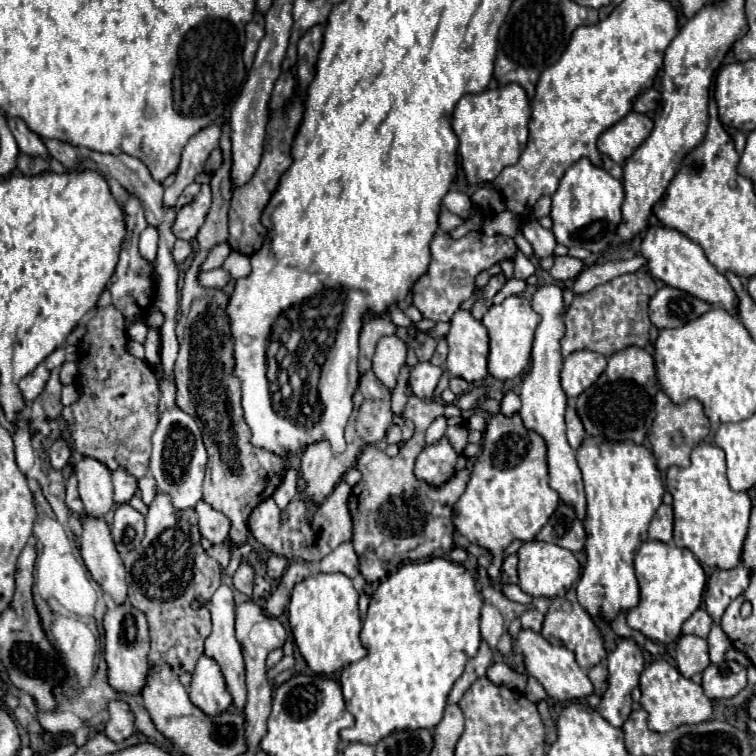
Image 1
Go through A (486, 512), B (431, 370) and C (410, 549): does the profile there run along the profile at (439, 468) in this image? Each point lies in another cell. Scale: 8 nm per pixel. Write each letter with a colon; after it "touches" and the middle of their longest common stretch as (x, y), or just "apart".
A: apart
B: apart
C: touches (422, 478)

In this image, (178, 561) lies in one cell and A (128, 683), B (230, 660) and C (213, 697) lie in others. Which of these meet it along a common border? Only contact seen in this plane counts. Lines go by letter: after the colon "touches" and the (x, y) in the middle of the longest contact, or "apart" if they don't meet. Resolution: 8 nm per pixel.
A: touches (148, 628)
B: touches (210, 627)
C: touches (196, 662)

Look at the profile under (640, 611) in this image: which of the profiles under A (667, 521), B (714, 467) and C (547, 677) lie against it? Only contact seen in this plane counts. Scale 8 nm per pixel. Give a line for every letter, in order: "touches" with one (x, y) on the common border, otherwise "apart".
A: touches (660, 541)
B: touches (689, 550)
C: apart

